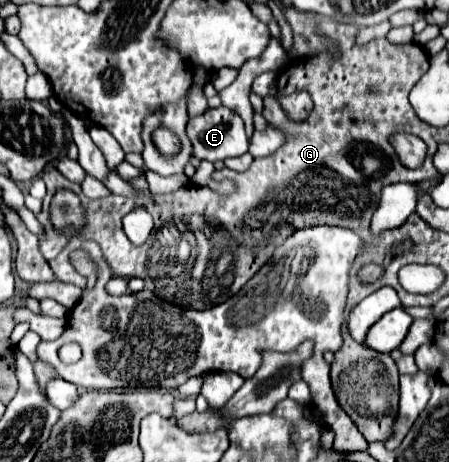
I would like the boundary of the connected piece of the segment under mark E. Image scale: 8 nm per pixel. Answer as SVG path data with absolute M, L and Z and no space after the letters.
M214 107L194 117L186 125L186 135L192 141L192 157L200 161L218 161L238 157L248 151L244 121L228 107Z

